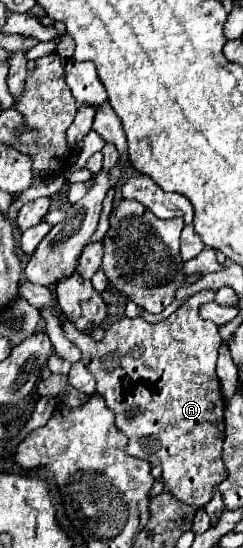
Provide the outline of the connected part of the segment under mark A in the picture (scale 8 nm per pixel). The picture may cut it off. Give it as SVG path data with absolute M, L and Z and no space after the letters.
M23 283L19 287L19 295L25 297L31 305L35 305L39 311L51 309L57 315L65 337L81 349L81 363L91 371L97 381L95 393L105 399L105 405L115 413L117 429L129 439L127 455L147 457L151 465L159 465L163 469L163 493L171 493L175 499L197 509L209 503L213 487L219 485L227 475L221 461L221 445L225 437L225 399L215 373L221 337L217 333L217 325L213 321L201 319L199 315L199 307L203 303L211 303L215 299L215 293L215 289L203 289L191 295L175 313L171 313L159 323L149 323L143 317L125 317L121 321L115 321L105 331L105 337L101 341L93 341L91 335L77 331L69 321L65 321L65 315L57 307L55 295L49 287L33 283Z

